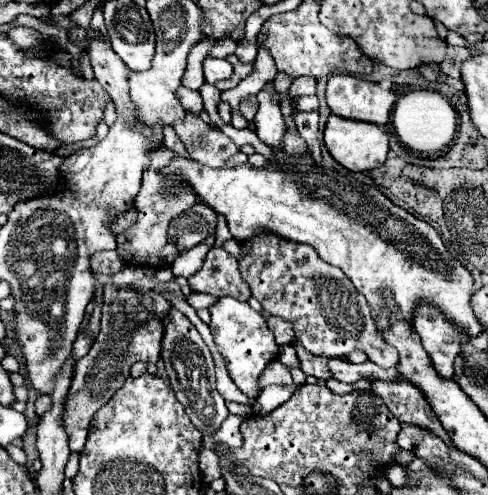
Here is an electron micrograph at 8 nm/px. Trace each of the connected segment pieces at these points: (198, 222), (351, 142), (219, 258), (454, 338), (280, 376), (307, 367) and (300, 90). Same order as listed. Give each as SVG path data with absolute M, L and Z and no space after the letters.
M194 204L188 212L176 216L170 224L170 240L180 250L190 250L198 246L208 234L216 230L218 214L206 204Z
M334 114L328 118L326 130L324 130L324 144L330 156L336 162L340 162L344 168L348 168L350 172L374 170L386 162L386 154L388 154L388 136L380 126L338 118Z
M212 248L208 252L202 268L188 278L188 284L190 284L190 288L194 292L212 294L212 296L218 296L218 298L220 296L232 296L232 298L236 298L240 302L246 302L250 298L250 288L248 288L248 284L244 284L240 272L236 268L236 258L232 254L228 254L226 250L222 250L222 248Z
M424 302L418 304L418 310L414 312L414 326L438 374L442 378L452 378L454 376L452 364L464 342L462 336L454 330L450 322L444 320L442 312Z
M274 360L272 364L268 364L268 368L262 372L260 376L260 388L266 388L270 384L282 384L282 386L292 386L292 376L288 366L280 364L278 360Z
M292 342L292 346L296 348L298 352L298 358L300 358L300 368L304 374L312 374L316 376L318 380L328 380L328 358L322 358L322 356L312 356L308 352L304 352L304 348L300 348L300 342Z
M294 78L292 86L288 88L290 100L300 98L300 96L308 96L308 94L316 94L316 80L312 80L312 78Z

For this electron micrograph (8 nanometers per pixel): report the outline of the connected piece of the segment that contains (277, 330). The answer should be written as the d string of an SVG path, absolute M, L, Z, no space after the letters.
M270 316L266 322L268 322L268 328L272 330L274 340L276 340L278 346L290 344L290 340L294 340L294 330L292 330L292 324L290 324L288 320L282 320L282 318L276 318L276 316Z

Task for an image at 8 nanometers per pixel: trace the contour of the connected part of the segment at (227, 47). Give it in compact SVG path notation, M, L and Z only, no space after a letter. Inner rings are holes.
M224 38L224 40L218 40L218 42L216 42L216 46L212 48L210 56L212 56L212 58L226 58L226 56L230 56L234 50L236 50L236 42L234 42L232 38Z

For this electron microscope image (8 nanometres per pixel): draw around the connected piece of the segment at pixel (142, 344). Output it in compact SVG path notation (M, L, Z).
M114 286L104 288L104 308L100 332L88 350L88 354L74 362L72 384L64 402L62 426L68 434L70 452L82 452L88 426L94 414L110 402L116 390L120 390L130 376L134 362L158 362L160 342L164 338L164 316L170 312L168 300L154 290L122 290Z

